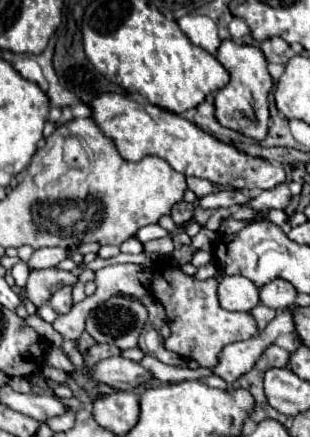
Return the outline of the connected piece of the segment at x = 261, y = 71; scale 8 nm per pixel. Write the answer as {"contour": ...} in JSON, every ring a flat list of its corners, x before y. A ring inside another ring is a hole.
{"contour":[[225,39,221,41,221,47,217,51,217,61,229,71,231,79,223,89,215,93,215,119,227,129,233,129,255,141,263,141,267,137,267,119,269,119,267,95,273,87,265,55,255,45,237,45,235,41]]}

